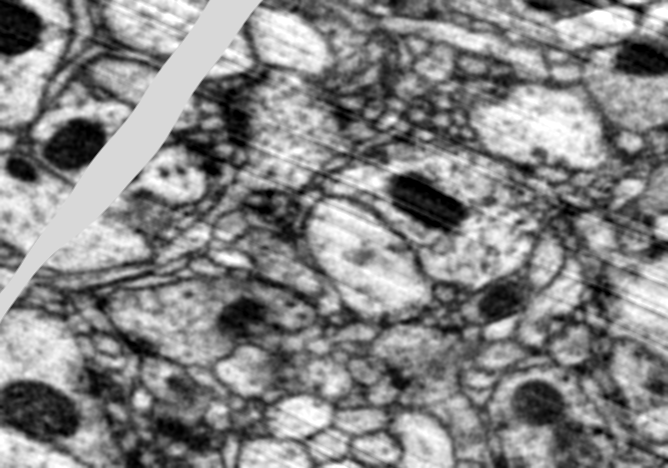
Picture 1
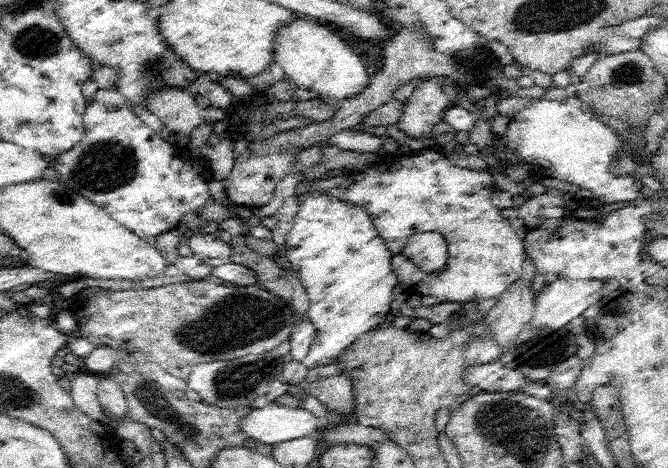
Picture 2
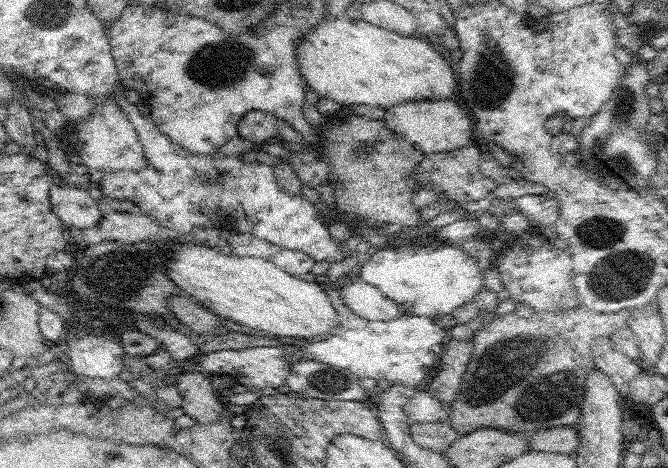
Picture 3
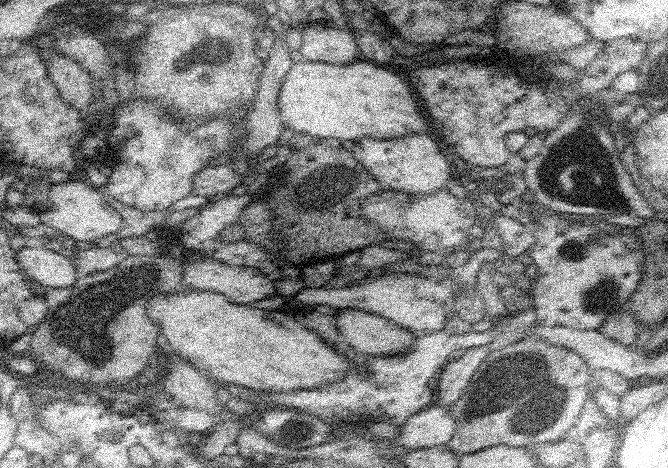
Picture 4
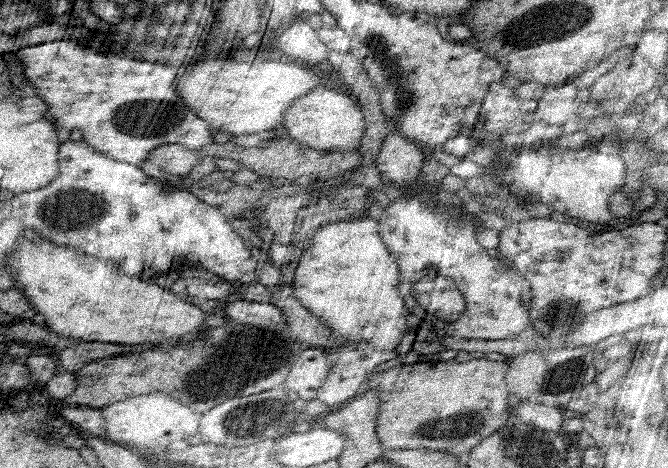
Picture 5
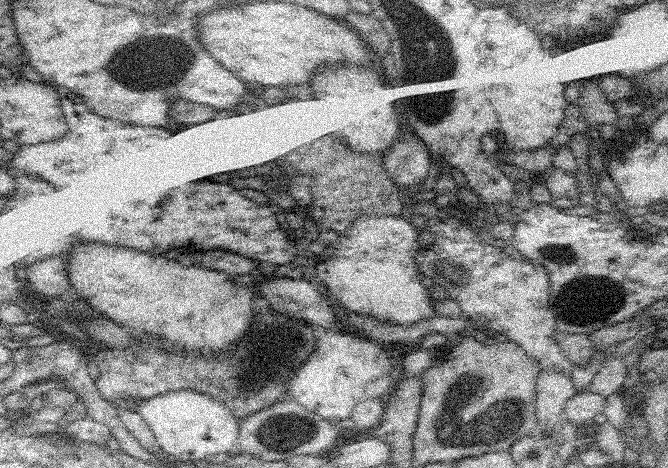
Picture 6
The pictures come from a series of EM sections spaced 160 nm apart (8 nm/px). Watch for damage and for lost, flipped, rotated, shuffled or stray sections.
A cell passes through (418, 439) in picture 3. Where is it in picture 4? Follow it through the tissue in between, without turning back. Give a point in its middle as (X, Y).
(439, 463)

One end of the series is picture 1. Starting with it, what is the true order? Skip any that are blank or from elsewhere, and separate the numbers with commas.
1, 2, 5, 6, 3, 4

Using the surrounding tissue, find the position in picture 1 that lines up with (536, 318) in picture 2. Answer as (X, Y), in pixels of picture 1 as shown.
(559, 290)

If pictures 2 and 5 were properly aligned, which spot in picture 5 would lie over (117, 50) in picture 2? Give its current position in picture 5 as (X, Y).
(107, 104)

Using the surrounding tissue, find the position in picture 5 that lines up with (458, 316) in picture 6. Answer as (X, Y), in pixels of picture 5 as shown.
(438, 332)

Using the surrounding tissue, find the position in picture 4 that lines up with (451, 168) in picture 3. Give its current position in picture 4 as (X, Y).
(424, 188)

